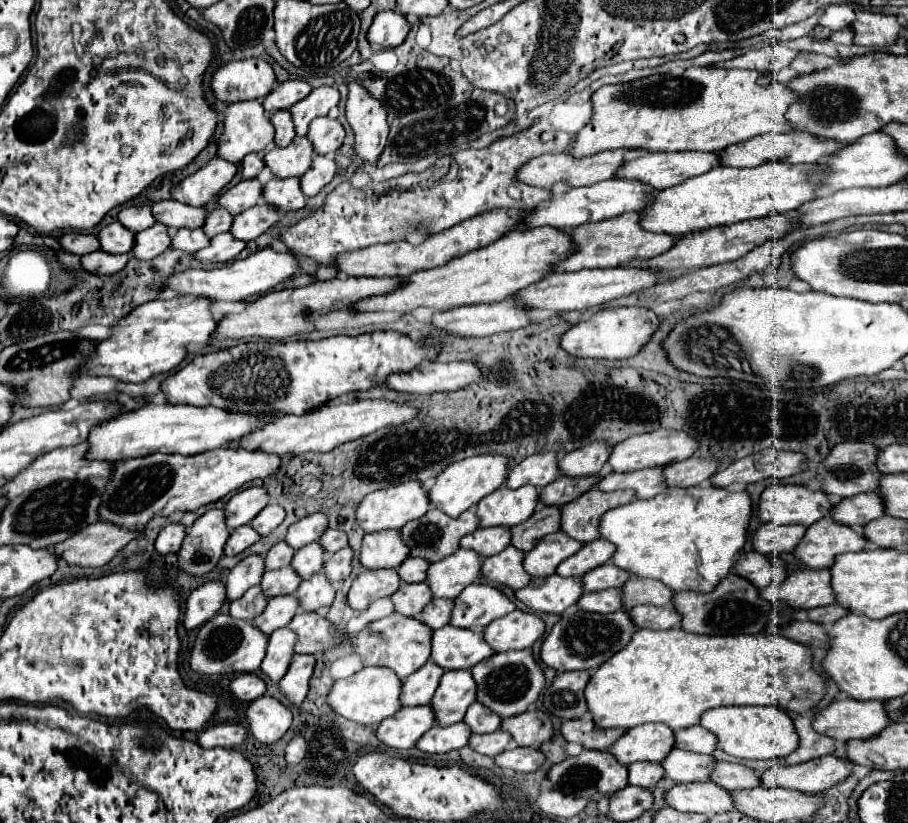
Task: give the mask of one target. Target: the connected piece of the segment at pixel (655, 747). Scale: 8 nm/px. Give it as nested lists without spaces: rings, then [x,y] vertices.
[[[661,723],[639,725],[627,729],[609,753],[623,765],[635,761],[661,761],[673,749],[673,731]]]

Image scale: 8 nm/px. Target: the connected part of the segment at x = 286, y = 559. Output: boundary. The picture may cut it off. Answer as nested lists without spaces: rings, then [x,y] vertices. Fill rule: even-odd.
[[[285,541],[273,545],[273,547],[269,549],[269,553],[265,555],[265,569],[267,569],[267,571],[269,571],[269,569],[281,569],[281,567],[289,565],[291,559],[293,559],[293,553],[295,553],[295,551],[293,551]]]

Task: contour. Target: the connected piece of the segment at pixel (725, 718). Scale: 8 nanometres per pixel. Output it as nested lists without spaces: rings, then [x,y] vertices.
[[[775,705],[709,709],[701,715],[701,727],[717,735],[719,747],[737,759],[777,759],[775,755],[785,757],[799,745],[799,737],[793,729],[791,717]]]

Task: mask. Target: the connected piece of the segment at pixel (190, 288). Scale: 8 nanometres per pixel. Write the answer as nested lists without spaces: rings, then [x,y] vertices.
[[[265,247],[247,259],[239,259],[215,269],[189,269],[185,273],[177,273],[167,279],[167,289],[179,291],[181,295],[197,295],[197,297],[209,297],[213,301],[243,301],[247,297],[257,297],[279,283],[287,281],[289,277],[299,273],[299,261],[293,251],[277,251],[273,247]]]

